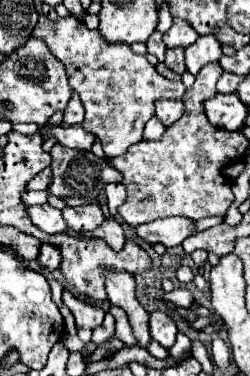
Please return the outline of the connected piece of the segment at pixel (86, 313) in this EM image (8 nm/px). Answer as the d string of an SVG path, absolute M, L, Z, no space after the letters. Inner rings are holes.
M63 291L63 303L71 309L71 313L75 315L75 323L77 327L85 327L85 329L95 329L103 323L103 317L105 317L105 311L103 307L99 305L93 305L93 303L87 303L87 301L81 301L77 299L71 291Z

